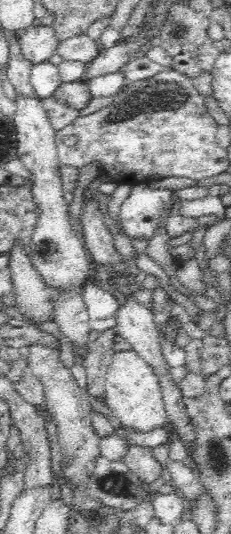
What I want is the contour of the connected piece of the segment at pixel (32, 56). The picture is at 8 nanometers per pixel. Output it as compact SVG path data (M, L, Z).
M33 24L20 37L21 55L25 61L37 65L47 62L55 54L59 40L51 26Z

